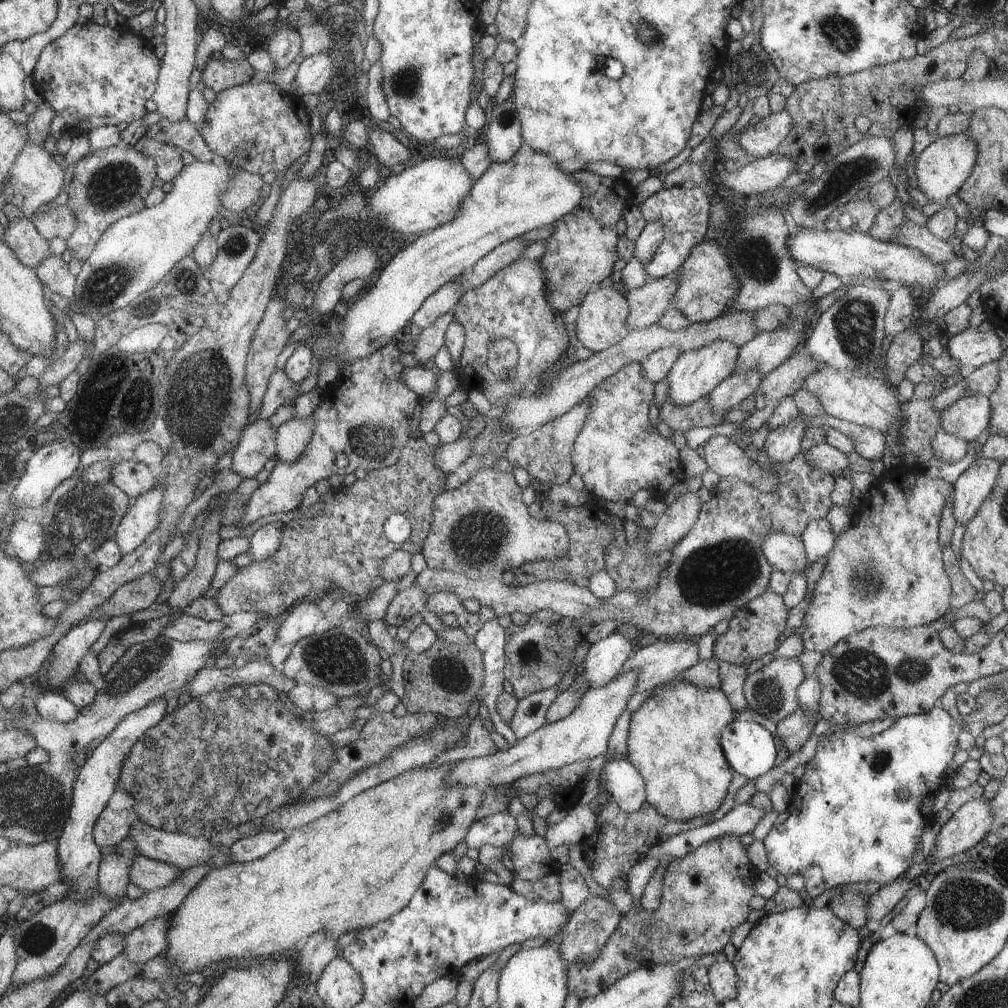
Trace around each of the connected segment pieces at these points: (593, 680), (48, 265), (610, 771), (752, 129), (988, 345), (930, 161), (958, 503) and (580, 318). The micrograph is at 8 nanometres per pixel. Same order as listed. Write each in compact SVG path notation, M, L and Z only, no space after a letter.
M621 629L590 646L580 671L592 688L606 686L618 677L626 660L634 653Z
M50 254L36 266L35 272L38 272L38 277L41 278L43 284L46 284L50 293L58 293L62 297L68 297L69 300L76 300L74 298L76 278L70 272L68 263L62 258Z
M609 759L600 772L600 786L608 790L614 802L630 814L647 802L646 782L627 760Z
M784 110L770 114L767 118L755 120L740 134L738 143L755 159L777 153L778 146L792 130L792 116Z
M969 328L951 336L948 354L960 363L963 370L974 370L1002 358L1002 340L994 330L981 332Z
M965 133L938 137L928 148L918 154L915 170L918 189L926 194L930 203L948 200L960 191L966 178L970 176L970 172L974 169L977 157L978 146Z
M980 456L954 482L953 516L956 524L966 526L978 514L994 488L1000 464L998 460Z
M598 286L594 292L588 292L582 298L582 303L578 309L576 309L574 319L576 336L580 341L580 345L594 353L598 353L613 347L614 344L618 344L620 340L623 340L624 334L628 332L628 325L626 324L628 304L629 302L626 302L626 298L622 294L612 290L612 286L610 288Z

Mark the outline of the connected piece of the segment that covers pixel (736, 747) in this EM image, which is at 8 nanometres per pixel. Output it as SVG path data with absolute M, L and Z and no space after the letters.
M745 718L734 720L721 735L721 748L724 750L726 761L736 772L748 780L756 780L766 774L776 764L776 742L774 736L756 722L746 722Z

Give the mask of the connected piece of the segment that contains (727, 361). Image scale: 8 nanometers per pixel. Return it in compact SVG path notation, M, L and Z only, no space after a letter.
M716 340L702 348L683 351L665 377L670 382L668 397L678 406L688 406L710 395L725 379L733 375L740 352L741 347L728 340Z

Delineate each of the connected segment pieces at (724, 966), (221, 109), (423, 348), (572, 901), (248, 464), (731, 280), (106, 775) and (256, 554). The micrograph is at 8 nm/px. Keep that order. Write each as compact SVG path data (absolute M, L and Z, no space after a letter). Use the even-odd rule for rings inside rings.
M721 959L708 970L710 988L720 1004L736 1000L738 996L738 976L732 962Z
M246 82L246 84L216 93L216 100L209 104L208 114L204 116L204 122L198 130L217 158L222 158L224 161L230 160L232 167L262 177L268 172L284 172L294 160L310 151L313 140L310 126L310 114L307 113L306 106L300 97L284 92L270 82L260 84ZM239 148L242 155L236 155L236 150ZM265 150L272 152L270 162L263 161Z
M444 314L432 326L428 326L418 336L415 336L415 340L412 340L414 346L412 354L418 363L421 363L420 366L424 367L430 363L433 357L440 351L440 348L445 347L444 335L449 324L454 320L452 314Z
M570 863L559 867L560 876L560 904L573 913L593 894L584 880L584 876Z
M256 420L246 428L238 442L238 447L234 448L229 455L227 465L244 479L254 479L258 473L264 469L268 460L275 459L277 455L276 430L272 428L270 420Z
M702 240L693 247L685 263L680 268L680 286L671 299L672 308L680 310L688 322L711 322L714 318L728 313L734 298L740 290L740 280L728 264L728 256L721 250L716 240Z
M165 697L156 698L145 708L126 716L122 723L118 724L118 727L102 740L100 746L79 767L77 779L73 784L69 817L56 841L57 859L61 866L61 880L68 884L65 896L62 898L87 903L96 894L96 890L100 889L98 874L103 853L100 846L94 841L94 828L101 813L107 808L110 796L117 790L122 764L125 764L126 758L133 751L134 744L137 744L138 740L141 740L141 737L150 731L150 728L154 728L160 720L165 718L166 708Z
M270 522L262 526L260 530L249 538L250 546L248 548L253 562L264 562L275 556L280 542L282 541L282 530L285 524L281 522Z

